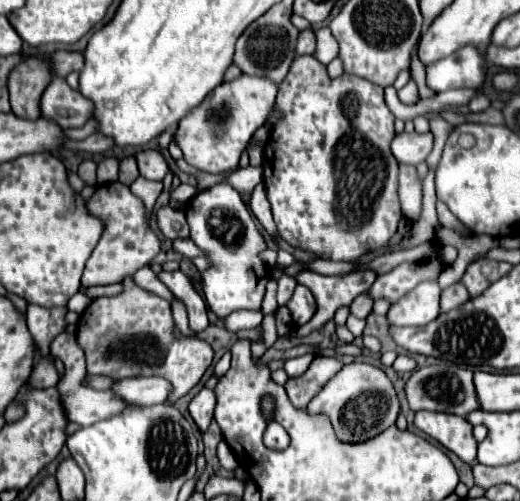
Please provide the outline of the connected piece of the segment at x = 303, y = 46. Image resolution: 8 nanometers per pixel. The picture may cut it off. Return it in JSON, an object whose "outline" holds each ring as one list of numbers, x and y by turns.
{"outline":[[312,29,308,31,302,31,300,37,298,37,298,55,312,55,314,53,314,47,316,47,316,35]]}

